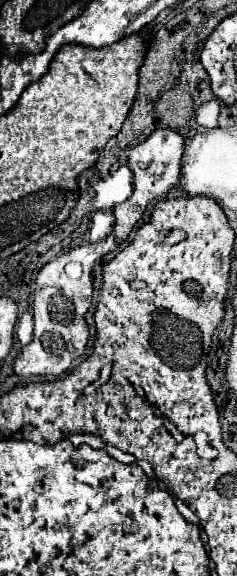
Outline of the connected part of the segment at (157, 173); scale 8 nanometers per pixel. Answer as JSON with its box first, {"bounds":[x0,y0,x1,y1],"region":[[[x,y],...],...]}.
{"bounds":[110,128,184,246],"region":[[[172,128],[156,130],[150,138],[146,138],[142,144],[138,144],[134,150],[130,150],[128,168],[134,172],[134,192],[124,204],[118,204],[114,208],[116,224],[114,224],[114,232],[112,232],[114,240],[110,240],[114,246],[118,246],[124,240],[128,240],[132,228],[144,216],[144,212],[146,212],[146,208],[148,208],[148,204],[152,200],[166,196],[178,184],[182,152],[184,152],[184,138]]]}

